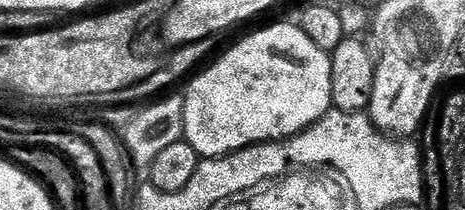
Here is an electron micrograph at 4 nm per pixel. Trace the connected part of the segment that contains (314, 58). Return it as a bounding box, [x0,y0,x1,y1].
[183,23,332,158]

